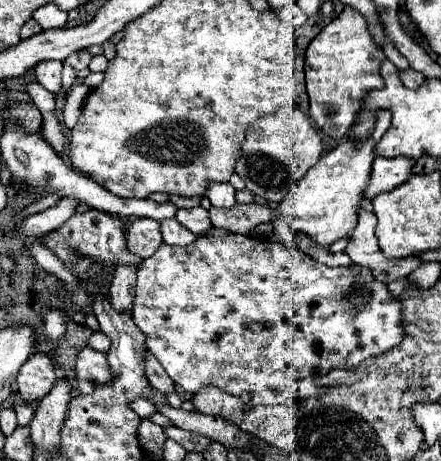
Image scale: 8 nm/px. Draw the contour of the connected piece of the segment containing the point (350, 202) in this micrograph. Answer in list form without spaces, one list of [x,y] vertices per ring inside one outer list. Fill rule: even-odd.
[[[379,111],[373,133],[359,147],[355,147],[351,141],[345,141],[335,151],[323,155],[315,167],[311,167],[311,171],[295,185],[295,189],[289,191],[287,197],[275,207],[275,219],[271,225],[277,243],[283,243],[289,251],[301,251],[295,243],[297,233],[309,235],[317,247],[329,247],[337,239],[351,235],[357,223],[357,209],[363,203],[363,189],[371,179],[371,163],[375,159],[373,147],[383,137],[389,123],[391,113]]]

